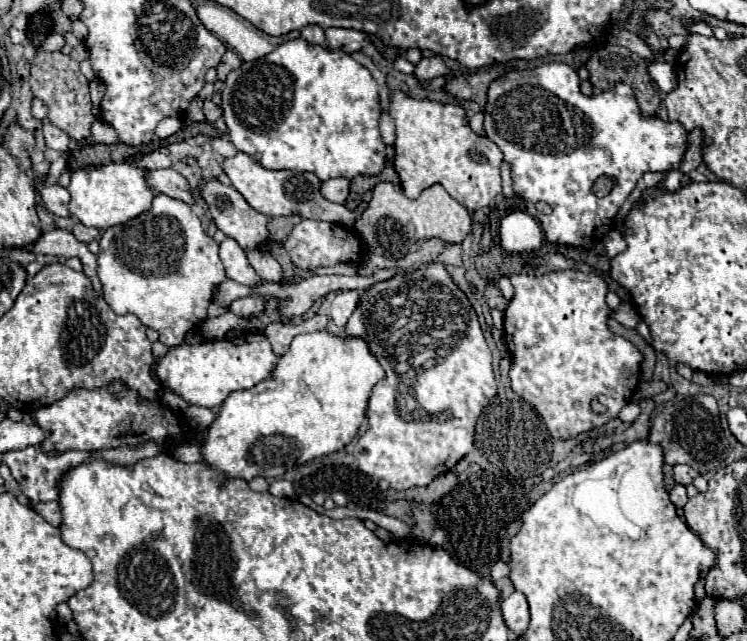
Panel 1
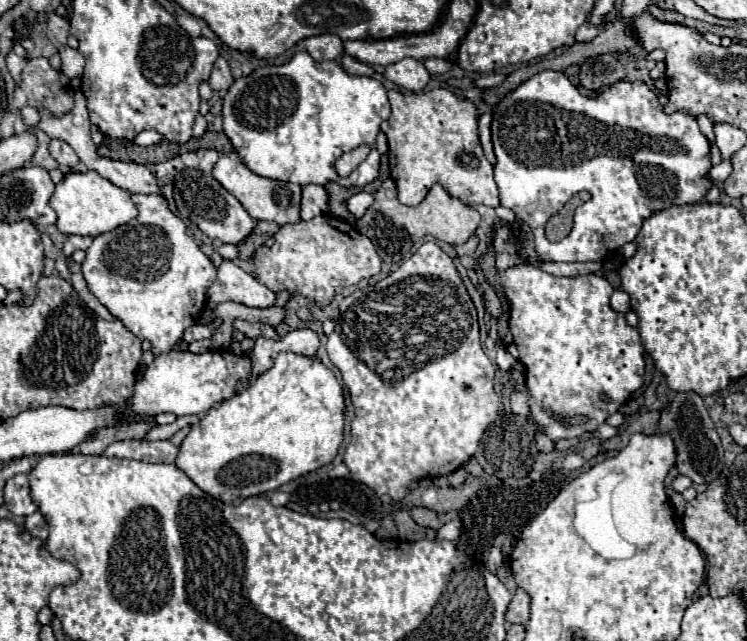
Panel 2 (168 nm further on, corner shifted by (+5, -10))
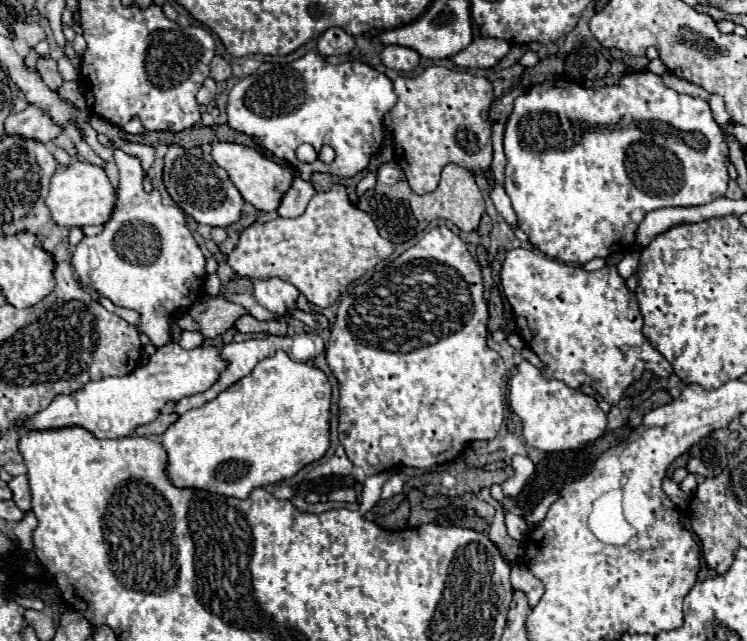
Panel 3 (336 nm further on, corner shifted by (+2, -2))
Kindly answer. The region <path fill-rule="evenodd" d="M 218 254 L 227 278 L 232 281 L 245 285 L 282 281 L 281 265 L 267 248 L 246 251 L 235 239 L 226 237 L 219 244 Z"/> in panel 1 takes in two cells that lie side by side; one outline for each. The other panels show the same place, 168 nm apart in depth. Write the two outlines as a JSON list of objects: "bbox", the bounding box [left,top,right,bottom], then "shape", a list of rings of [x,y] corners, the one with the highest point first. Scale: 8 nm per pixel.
[{"bbox":[218,237,262,285],"shape":[[[229,237],[219,244],[218,254],[227,278],[245,285],[260,284],[262,279],[249,263],[246,252],[235,239]]]},{"bbox":[246,248,283,283],"shape":[[[267,248],[248,250],[246,257],[253,269],[255,269],[255,272],[261,277],[262,282],[280,283],[282,281],[283,271],[281,265]]]}]

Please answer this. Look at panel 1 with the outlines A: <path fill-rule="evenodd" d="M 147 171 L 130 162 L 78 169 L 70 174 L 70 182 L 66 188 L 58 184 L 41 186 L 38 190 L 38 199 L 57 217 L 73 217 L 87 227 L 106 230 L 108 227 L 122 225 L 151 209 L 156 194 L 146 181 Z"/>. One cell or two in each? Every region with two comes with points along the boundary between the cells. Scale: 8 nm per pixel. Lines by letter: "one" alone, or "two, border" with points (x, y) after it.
A: two, border (66, 188), (69, 193), (68, 211), (72, 216)

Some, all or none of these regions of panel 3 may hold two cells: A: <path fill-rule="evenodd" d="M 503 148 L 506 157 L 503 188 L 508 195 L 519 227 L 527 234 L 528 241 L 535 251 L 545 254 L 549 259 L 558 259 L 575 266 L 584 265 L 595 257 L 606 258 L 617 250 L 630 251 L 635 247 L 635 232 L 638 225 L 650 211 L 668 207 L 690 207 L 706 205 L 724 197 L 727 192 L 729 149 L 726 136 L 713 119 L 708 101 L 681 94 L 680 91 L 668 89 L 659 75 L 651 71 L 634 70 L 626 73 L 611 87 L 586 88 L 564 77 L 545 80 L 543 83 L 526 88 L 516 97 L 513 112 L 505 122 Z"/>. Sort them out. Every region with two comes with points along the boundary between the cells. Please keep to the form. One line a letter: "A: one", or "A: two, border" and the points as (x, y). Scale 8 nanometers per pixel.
A: one

